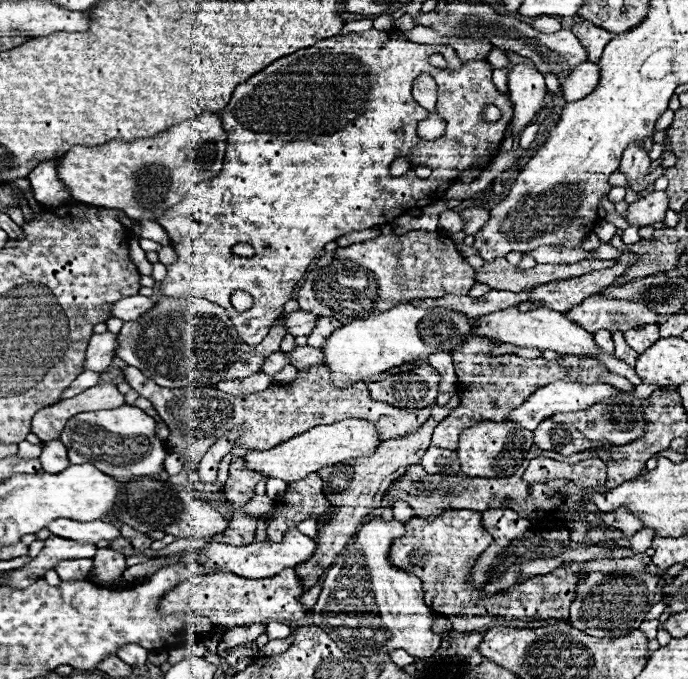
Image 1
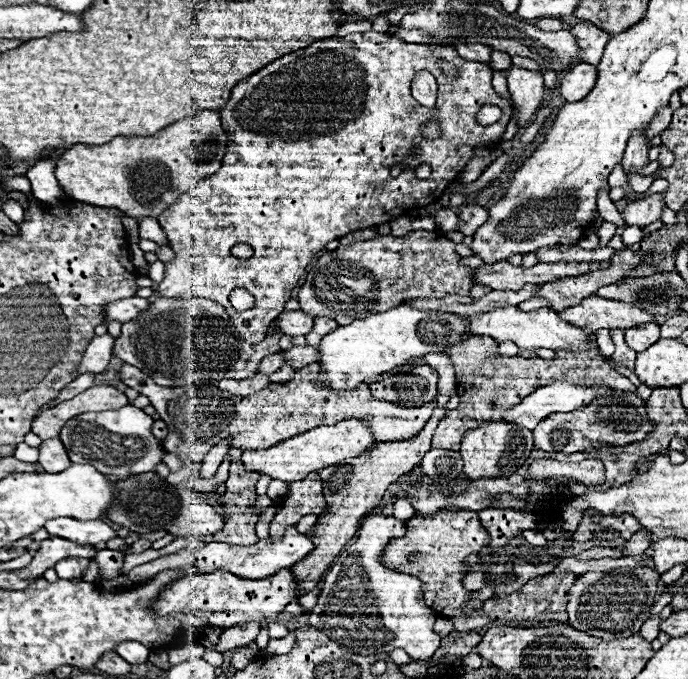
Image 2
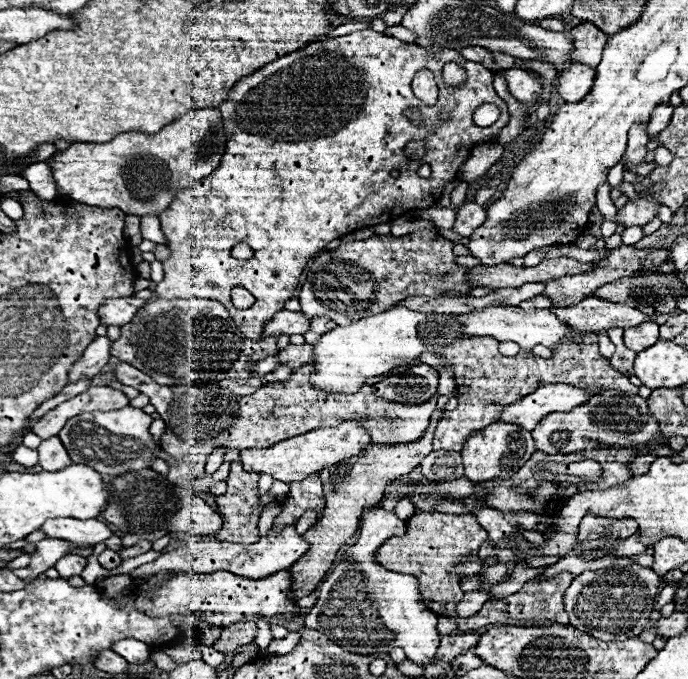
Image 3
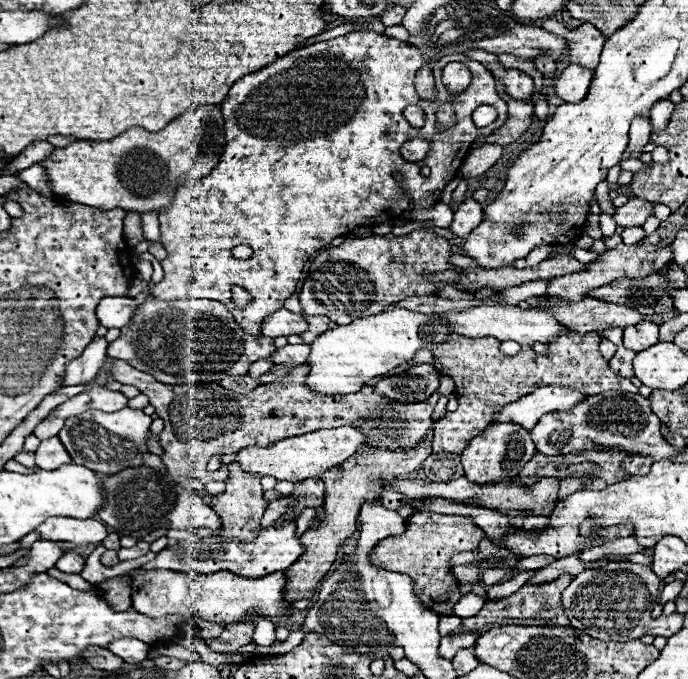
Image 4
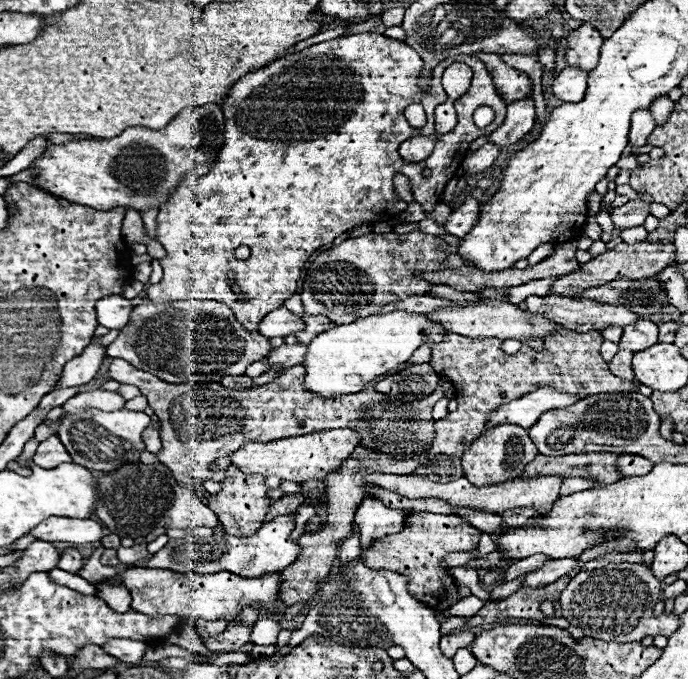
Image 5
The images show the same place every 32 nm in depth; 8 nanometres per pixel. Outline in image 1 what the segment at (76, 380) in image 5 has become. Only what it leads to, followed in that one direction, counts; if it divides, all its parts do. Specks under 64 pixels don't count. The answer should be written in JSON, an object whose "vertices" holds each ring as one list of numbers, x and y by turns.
{"vertices":[[104,332,104,334,92,334,84,368,104,372,116,356,116,334]]}

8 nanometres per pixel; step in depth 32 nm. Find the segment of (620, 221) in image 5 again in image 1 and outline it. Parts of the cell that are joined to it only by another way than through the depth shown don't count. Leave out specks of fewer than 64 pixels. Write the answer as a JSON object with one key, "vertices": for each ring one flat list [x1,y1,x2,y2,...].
{"vertices":[[664,190,652,192,646,198,640,198,638,202,632,202,628,206,628,216,626,220,632,226,642,226,642,224,654,224,662,222,664,214,668,210,668,196]]}

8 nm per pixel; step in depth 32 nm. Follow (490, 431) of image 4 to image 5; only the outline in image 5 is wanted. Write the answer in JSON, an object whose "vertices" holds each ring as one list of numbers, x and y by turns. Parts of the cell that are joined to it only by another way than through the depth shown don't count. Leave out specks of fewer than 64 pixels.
{"vertices":[[498,424,488,428,482,436,478,436,470,448,462,454,462,468,464,468,464,476,476,484,476,486,494,486,494,484,502,484,506,480,514,480,522,474,522,470,526,468,528,462,534,460,534,456,538,454,536,446,532,444,528,430,516,426,516,424]]}

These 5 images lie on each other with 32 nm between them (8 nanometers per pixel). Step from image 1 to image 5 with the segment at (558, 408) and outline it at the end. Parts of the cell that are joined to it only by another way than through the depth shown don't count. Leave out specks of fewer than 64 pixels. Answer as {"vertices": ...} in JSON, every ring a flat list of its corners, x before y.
{"vertices":[[538,388,538,390,530,392,528,396,512,400,512,402,504,404,502,408,494,410,492,416,488,418,488,424,484,430,498,426,498,424,518,424,528,430,528,428,532,428,532,424,536,424,536,420,544,412,548,412,552,408,568,408,568,406,576,404,578,400,580,400,580,396,560,392,556,388]]}

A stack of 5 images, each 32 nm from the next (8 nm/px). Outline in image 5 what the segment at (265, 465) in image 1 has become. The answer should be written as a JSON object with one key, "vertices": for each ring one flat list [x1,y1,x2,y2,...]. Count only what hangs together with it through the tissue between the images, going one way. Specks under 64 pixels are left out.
{"vertices":[[336,428,324,430,284,440,274,440,268,444,248,444,240,450,232,452,232,464,236,464,246,474,262,474,262,476,278,476,290,482,304,482,304,480,324,480,324,476,347,459,354,449,360,445,361,437,352,428]]}

